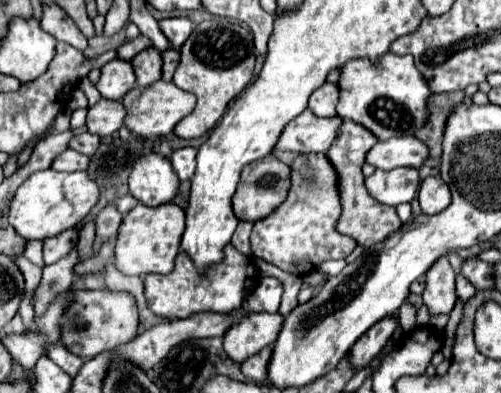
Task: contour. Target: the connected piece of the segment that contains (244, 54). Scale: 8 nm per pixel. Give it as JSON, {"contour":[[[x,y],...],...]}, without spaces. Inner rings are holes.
{"contour":[[[206,20],[194,26],[190,38],[180,48],[182,60],[174,72],[174,84],[196,96],[196,106],[186,120],[174,126],[174,134],[180,138],[200,138],[210,132],[226,112],[228,104],[246,88],[254,74],[256,48],[252,32],[244,24],[234,20]]]}

